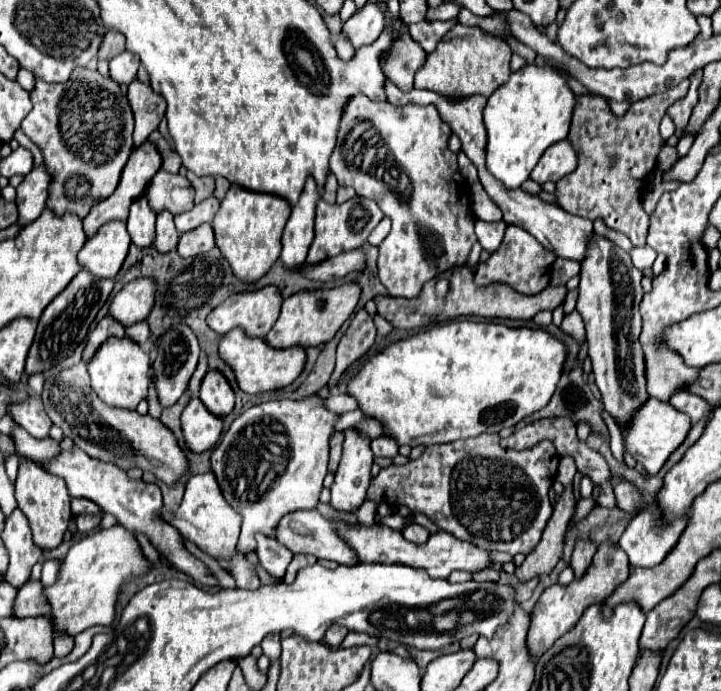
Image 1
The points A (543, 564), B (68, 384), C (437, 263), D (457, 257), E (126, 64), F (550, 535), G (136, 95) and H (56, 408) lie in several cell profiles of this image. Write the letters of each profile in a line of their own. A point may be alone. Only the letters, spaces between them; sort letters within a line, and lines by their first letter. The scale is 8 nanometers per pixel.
A F
B H
C D
E
G

